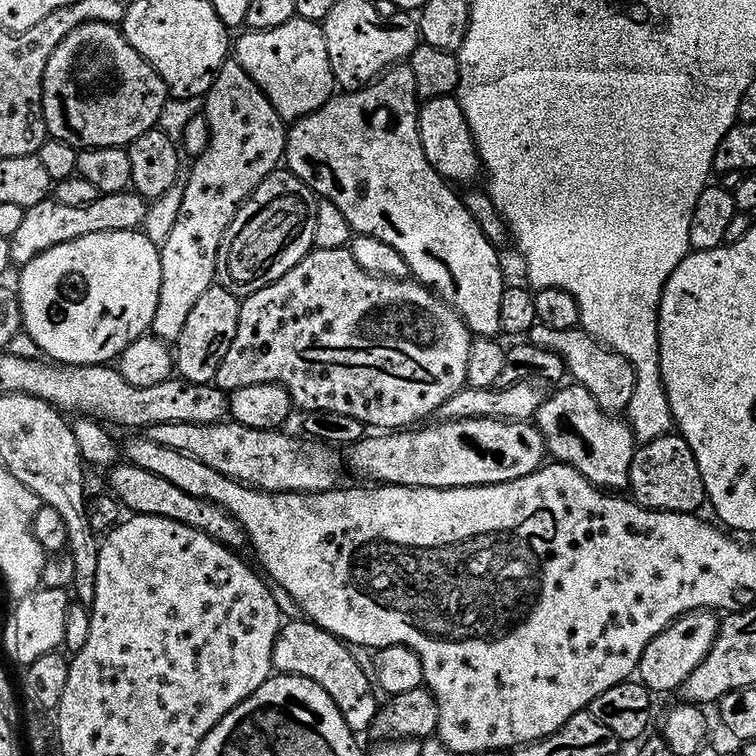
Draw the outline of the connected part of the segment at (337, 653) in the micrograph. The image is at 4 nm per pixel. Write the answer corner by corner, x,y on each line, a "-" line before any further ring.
303,619
296,620
293,624
285,623
281,627
280,634
276,638
276,645
272,651
272,667
277,673
285,676
301,676
307,680
313,680
315,684
320,685
325,692
332,695
336,705
340,707
340,711
345,713
348,723
356,726
364,716
364,711
368,708
368,680
370,684
370,676
360,669
358,661
352,657
353,649
341,640
337,640
324,629
320,629
318,625
305,622

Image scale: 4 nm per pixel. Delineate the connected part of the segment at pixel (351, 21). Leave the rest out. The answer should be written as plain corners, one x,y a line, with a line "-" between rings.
330,12
324,16
322,22
322,25
324,24
324,36
322,32
324,51
328,55
333,81
343,93
363,91
381,74
387,73
393,66
411,59
414,50
420,45
415,31
412,31
413,33
408,30
380,31
379,20
380,16
376,12

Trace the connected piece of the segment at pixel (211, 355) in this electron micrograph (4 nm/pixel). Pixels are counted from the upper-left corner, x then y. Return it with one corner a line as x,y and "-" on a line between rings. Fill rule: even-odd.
213,286
199,298
193,312
186,318
185,328
181,332
174,348
174,368
188,386
208,386
213,383
232,345
232,339
238,334
240,325
239,299
235,300
226,289

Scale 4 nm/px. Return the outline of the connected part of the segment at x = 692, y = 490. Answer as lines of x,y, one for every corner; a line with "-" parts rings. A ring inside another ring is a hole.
657,438
647,446
641,447
635,453
629,470
629,492
631,491
633,501
641,508
660,510
665,507
664,500
681,500
684,504
692,504
699,496
705,495
704,482
700,471
700,461
694,455
687,439
680,440
664,440
665,438

